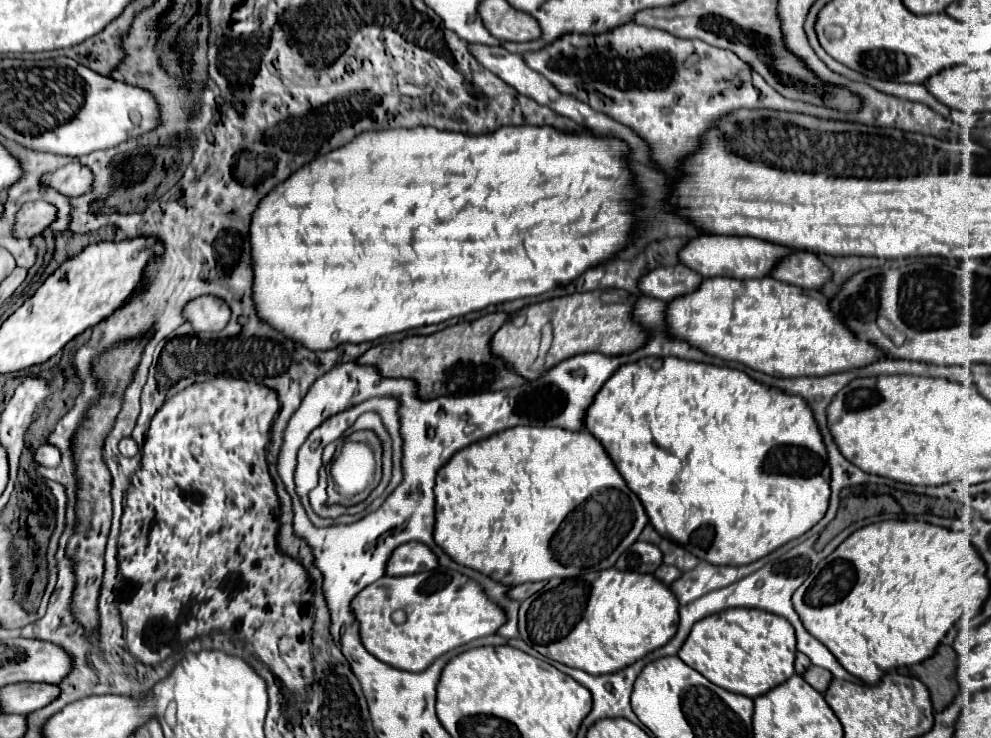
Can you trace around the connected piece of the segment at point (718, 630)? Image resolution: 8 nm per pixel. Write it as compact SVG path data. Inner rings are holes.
M726 609L722 613L710 615L694 623L684 647L678 657L702 673L714 685L746 695L750 699L760 697L784 683L794 675L794 655L796 655L796 635L792 625L774 613L760 609Z

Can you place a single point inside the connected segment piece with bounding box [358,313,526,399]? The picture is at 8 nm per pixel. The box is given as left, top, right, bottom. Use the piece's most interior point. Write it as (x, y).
(457, 361)

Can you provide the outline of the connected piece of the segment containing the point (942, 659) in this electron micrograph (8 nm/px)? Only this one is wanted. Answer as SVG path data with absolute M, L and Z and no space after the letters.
M940 645L930 659L910 667L910 673L930 689L936 713L944 711L960 695L956 665L958 653L954 651L954 647Z

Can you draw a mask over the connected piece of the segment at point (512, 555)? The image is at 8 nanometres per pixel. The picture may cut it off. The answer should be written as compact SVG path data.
M512 427L512 429L500 431L488 439L476 441L476 443L460 449L458 453L454 453L452 459L438 471L434 493L436 493L434 539L438 541L438 545L456 563L472 567L472 569L492 577L494 581L500 581L510 587L518 585L518 583L528 583L528 581L550 581L554 577L566 579L566 577L578 577L580 573L588 573L588 571L610 569L610 567L614 567L616 559L638 539L644 525L648 525L648 517L646 517L646 511L644 511L640 499L636 497L636 493L632 493L632 489L628 489L626 481L614 467L612 459L608 459L608 453L602 447L602 443L588 431L568 431L568 429L560 429L560 427Z

